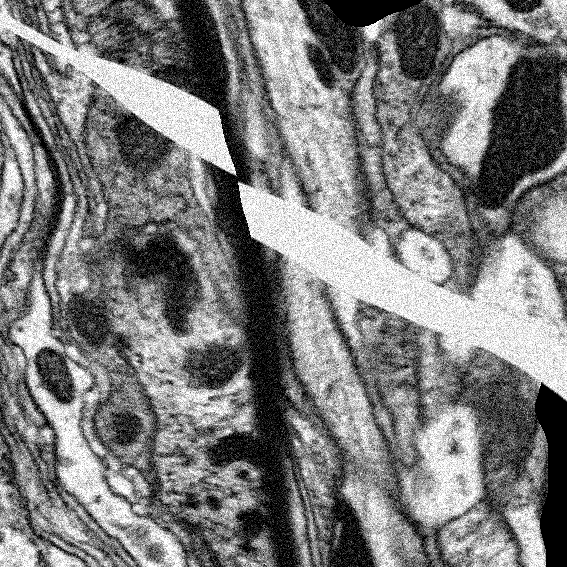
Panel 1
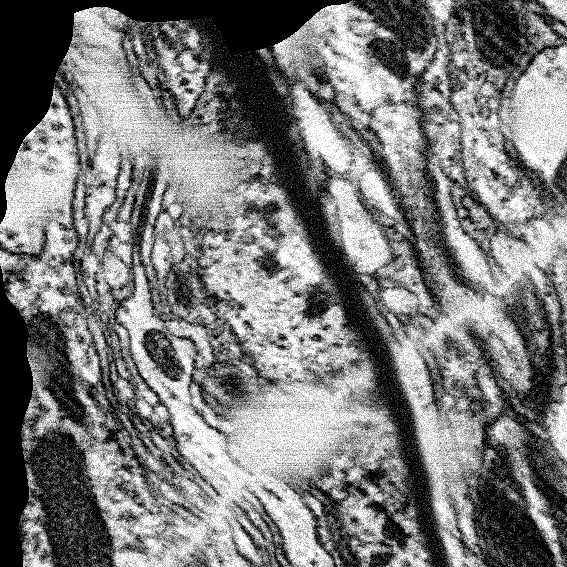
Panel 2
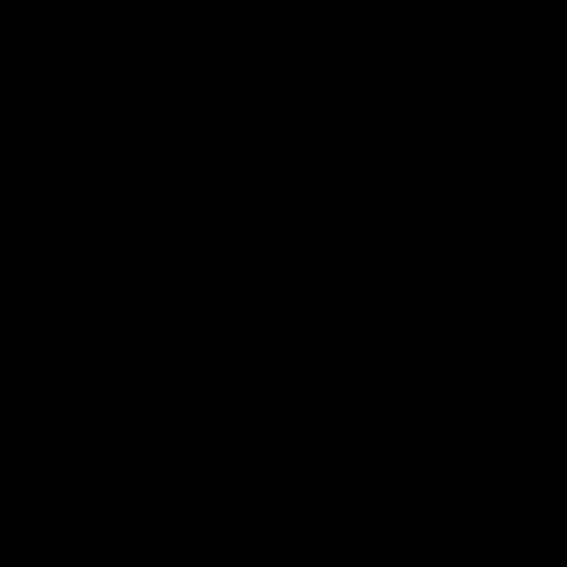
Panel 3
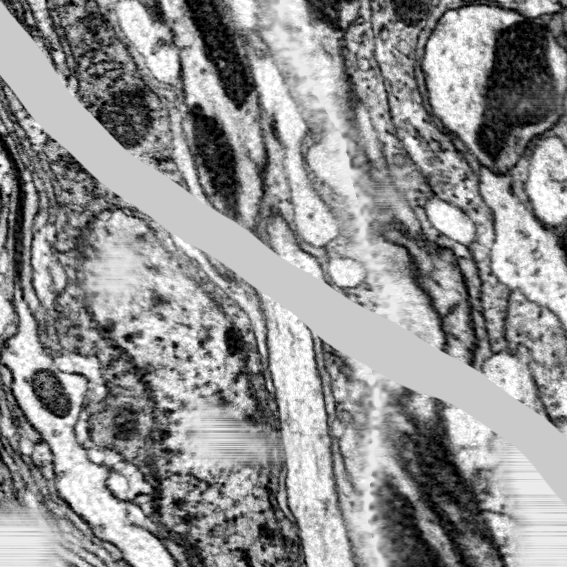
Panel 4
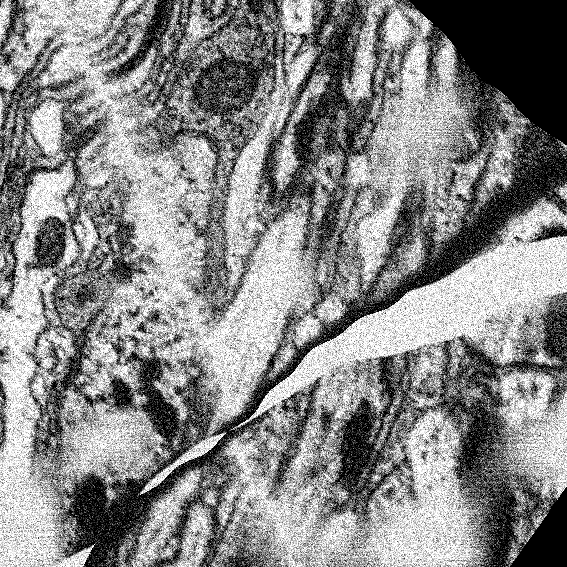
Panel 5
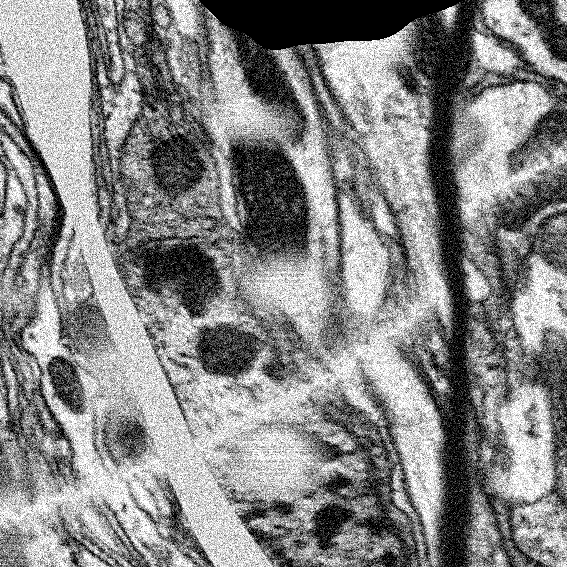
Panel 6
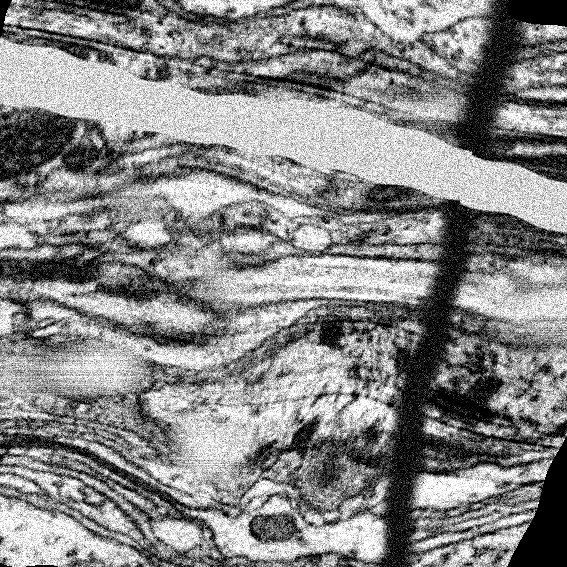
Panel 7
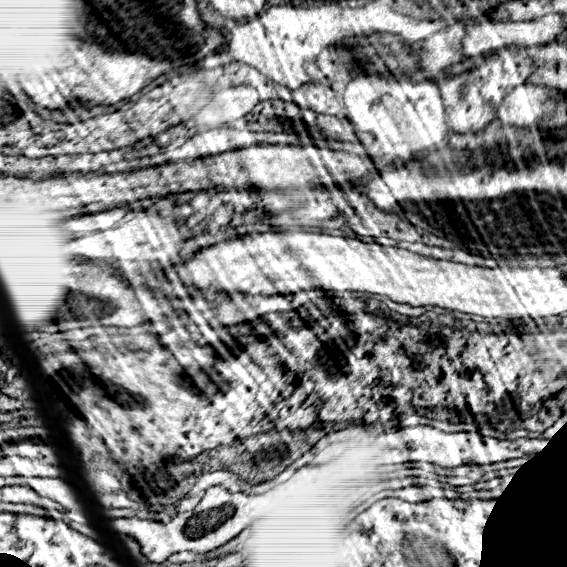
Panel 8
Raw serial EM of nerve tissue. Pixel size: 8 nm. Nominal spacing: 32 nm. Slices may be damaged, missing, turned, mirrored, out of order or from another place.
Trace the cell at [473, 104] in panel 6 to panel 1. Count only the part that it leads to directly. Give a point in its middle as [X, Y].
[516, 115]

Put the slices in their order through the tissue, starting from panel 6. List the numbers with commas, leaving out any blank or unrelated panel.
6, 1, 8, 2, 4, 7, 5

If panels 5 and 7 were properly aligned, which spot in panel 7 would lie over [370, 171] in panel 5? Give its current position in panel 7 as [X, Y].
[141, 221]

